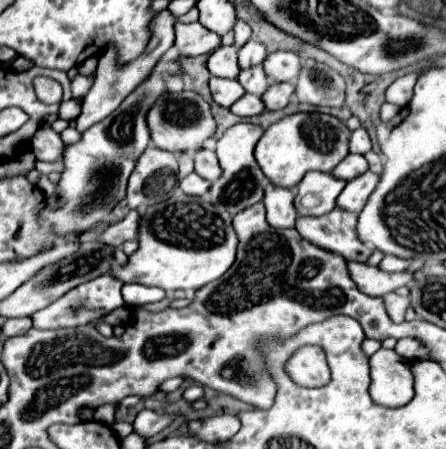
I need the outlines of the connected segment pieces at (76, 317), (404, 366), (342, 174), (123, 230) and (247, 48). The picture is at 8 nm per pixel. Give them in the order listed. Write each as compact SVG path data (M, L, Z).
M98 276L92 282L84 282L78 288L72 288L70 292L66 292L62 298L58 298L56 302L52 302L50 306L42 308L40 312L32 314L34 320L34 328L42 328L42 330L54 330L54 328L74 328L74 326L82 326L88 324L92 320L102 318L104 314L112 312L118 306L124 306L122 294L120 294L122 282L116 280L114 276Z
M380 348L370 356L370 396L376 404L396 408L412 400L414 388L408 364L394 350Z
M348 154L334 170L332 170L332 176L336 178L342 178L342 180L352 180L360 174L364 174L368 170L368 162L364 156L360 154Z
M130 210L130 214L124 220L116 222L104 230L102 242L110 244L114 248L120 248L128 240L138 240L138 228L140 228L140 212Z
M248 40L240 50L238 50L238 64L240 68L250 68L260 64L266 58L268 52L264 52L264 46L256 40Z

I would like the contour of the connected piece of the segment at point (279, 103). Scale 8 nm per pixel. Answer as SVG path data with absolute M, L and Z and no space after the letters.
M280 82L280 84L272 84L268 88L268 92L264 92L264 106L268 110L280 110L288 104L290 96L294 92L294 86L290 82Z

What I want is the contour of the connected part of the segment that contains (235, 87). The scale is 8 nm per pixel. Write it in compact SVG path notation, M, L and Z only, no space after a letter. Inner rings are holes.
M210 78L210 92L214 102L218 102L224 108L230 108L232 102L236 102L242 94L244 88L236 80L220 80L220 78Z

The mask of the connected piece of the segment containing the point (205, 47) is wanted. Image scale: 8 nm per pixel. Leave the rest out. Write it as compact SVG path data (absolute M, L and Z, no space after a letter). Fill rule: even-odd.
M176 22L176 48L180 50L180 56L208 54L218 46L220 46L220 36L216 36L212 30L204 28L202 24Z

